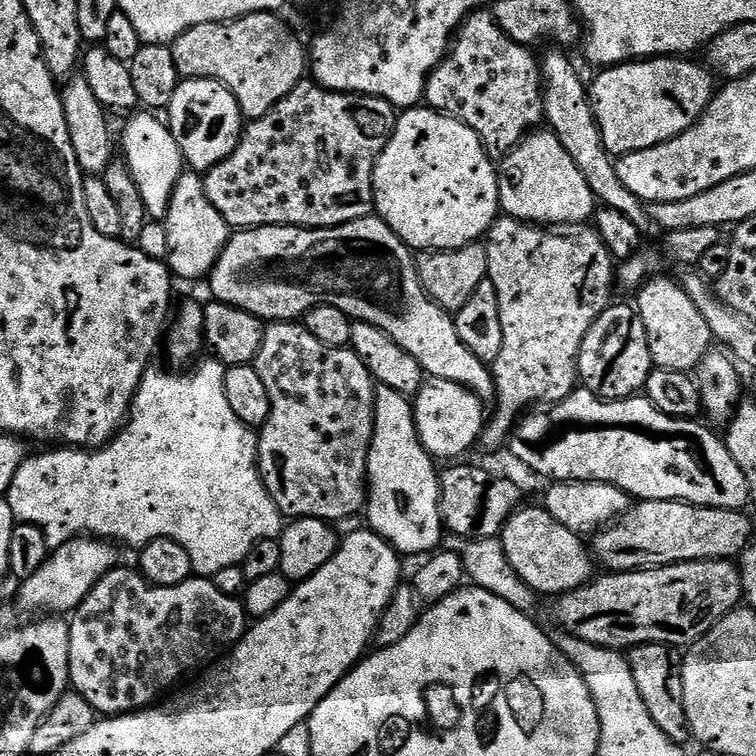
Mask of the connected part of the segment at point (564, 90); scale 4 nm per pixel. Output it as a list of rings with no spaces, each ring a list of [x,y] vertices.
[[[548,50],[540,60],[540,77],[544,79],[544,118],[547,127],[562,142],[566,154],[574,158],[574,166],[582,170],[582,178],[586,178],[586,186],[596,195],[597,201],[603,207],[619,210],[626,214],[634,226],[644,233],[645,237],[652,238],[658,232],[656,223],[648,215],[645,201],[639,200],[626,186],[622,186],[622,178],[618,178],[616,160],[611,152],[606,150],[602,142],[602,134],[596,125],[596,119],[592,113],[592,102],[586,80],[576,73],[574,65],[568,61],[567,51]]]

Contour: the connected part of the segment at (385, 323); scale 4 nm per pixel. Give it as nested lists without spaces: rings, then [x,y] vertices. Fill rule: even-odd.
[[[373,214],[364,216],[361,220],[355,220],[349,224],[340,224],[336,228],[289,228],[286,224],[275,224],[274,226],[266,226],[265,228],[245,228],[243,230],[233,231],[231,235],[229,235],[228,245],[222,250],[218,262],[211,270],[210,281],[211,280],[212,292],[216,295],[213,297],[215,297],[219,303],[238,306],[242,310],[254,314],[265,322],[296,322],[309,312],[311,308],[316,307],[317,304],[329,304],[330,306],[334,306],[338,310],[342,310],[346,313],[353,321],[369,324],[378,330],[382,330],[386,334],[390,334],[390,338],[394,338],[394,342],[398,342],[398,346],[402,346],[402,350],[407,350],[408,353],[414,354],[414,358],[418,358],[418,362],[422,362],[424,371],[429,377],[438,380],[458,382],[462,386],[470,389],[475,396],[480,397],[484,402],[493,399],[494,381],[489,365],[483,364],[478,358],[474,358],[474,354],[470,354],[470,350],[466,350],[462,338],[458,338],[455,319],[453,319],[445,308],[437,306],[426,294],[426,290],[421,286],[413,249],[402,243],[399,238],[392,233],[390,226],[384,220],[380,219],[379,215]]]

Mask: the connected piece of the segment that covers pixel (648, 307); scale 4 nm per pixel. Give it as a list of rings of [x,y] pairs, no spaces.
[[[656,274],[639,289],[640,297],[634,307],[640,313],[642,326],[646,326],[646,342],[650,342],[650,358],[656,368],[691,373],[713,347],[712,331],[706,326],[698,306],[690,302],[690,294],[680,285],[679,279]]]

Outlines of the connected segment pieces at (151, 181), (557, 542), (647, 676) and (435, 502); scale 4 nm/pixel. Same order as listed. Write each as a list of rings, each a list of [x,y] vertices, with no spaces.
[[[141,111],[141,116],[133,115],[124,128],[124,153],[122,159],[128,165],[134,182],[138,182],[138,194],[142,194],[142,202],[146,206],[149,217],[153,221],[163,221],[170,206],[170,198],[174,194],[174,186],[178,178],[186,171],[184,155],[174,142],[174,134],[168,129],[167,123],[160,120],[159,115],[151,111]]]
[[[542,506],[521,507],[512,513],[498,537],[510,566],[541,597],[559,598],[593,579],[594,560],[585,541],[562,526]]]
[[[639,644],[627,653],[627,657],[634,683],[638,685],[638,694],[642,694],[642,702],[646,702],[646,710],[650,710],[654,726],[658,726],[658,730],[662,730],[670,742],[687,745],[692,740],[692,731],[688,729],[684,705],[681,653],[670,644]]]
[[[377,387],[376,417],[372,445],[368,451],[368,479],[366,481],[367,527],[388,541],[397,553],[405,557],[416,556],[419,552],[428,554],[437,547],[442,533],[440,518],[440,481],[438,468],[431,456],[420,444],[416,434],[416,423],[412,418],[409,397],[398,394],[398,390]]]

